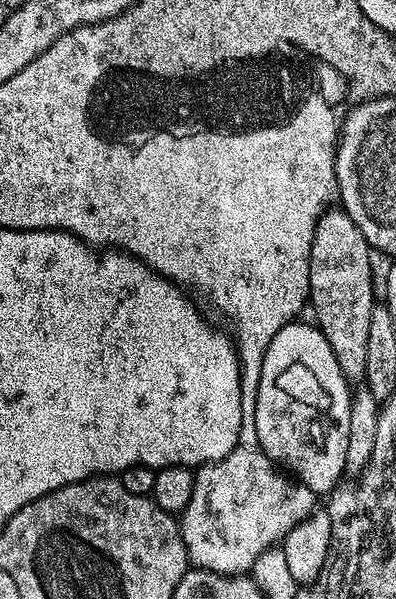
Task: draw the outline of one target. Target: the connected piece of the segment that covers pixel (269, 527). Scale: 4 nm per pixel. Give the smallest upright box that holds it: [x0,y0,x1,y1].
[181,447,317,577]

